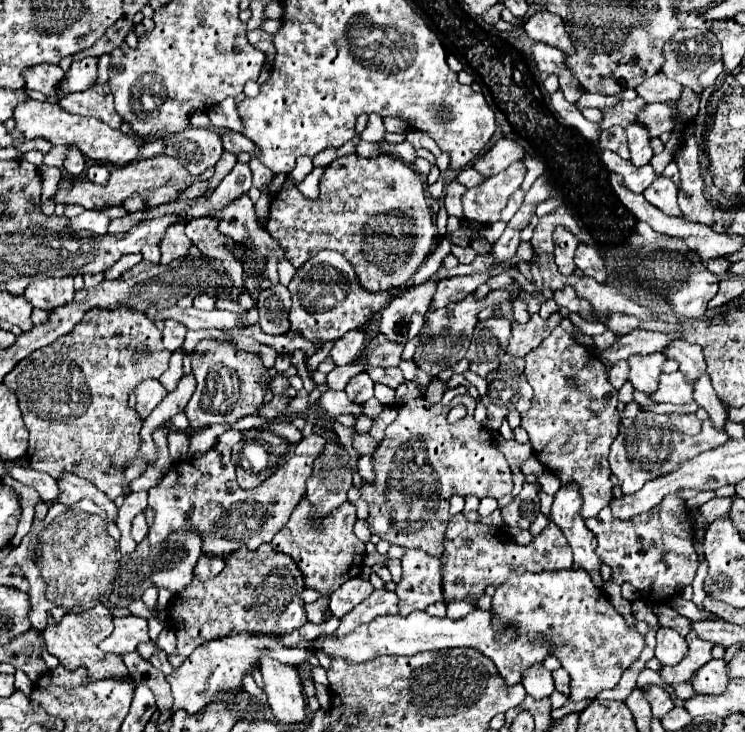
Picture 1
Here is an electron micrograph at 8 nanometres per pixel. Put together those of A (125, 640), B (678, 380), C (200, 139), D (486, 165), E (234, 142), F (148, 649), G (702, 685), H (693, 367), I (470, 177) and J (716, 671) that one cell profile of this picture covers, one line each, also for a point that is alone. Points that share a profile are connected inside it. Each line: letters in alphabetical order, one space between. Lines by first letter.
A
B
C
D
E
F
G J
H
I

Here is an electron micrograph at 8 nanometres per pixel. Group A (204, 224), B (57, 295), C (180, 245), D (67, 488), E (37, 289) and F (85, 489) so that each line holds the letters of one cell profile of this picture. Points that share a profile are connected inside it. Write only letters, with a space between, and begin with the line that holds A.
A
B E
C
D F

